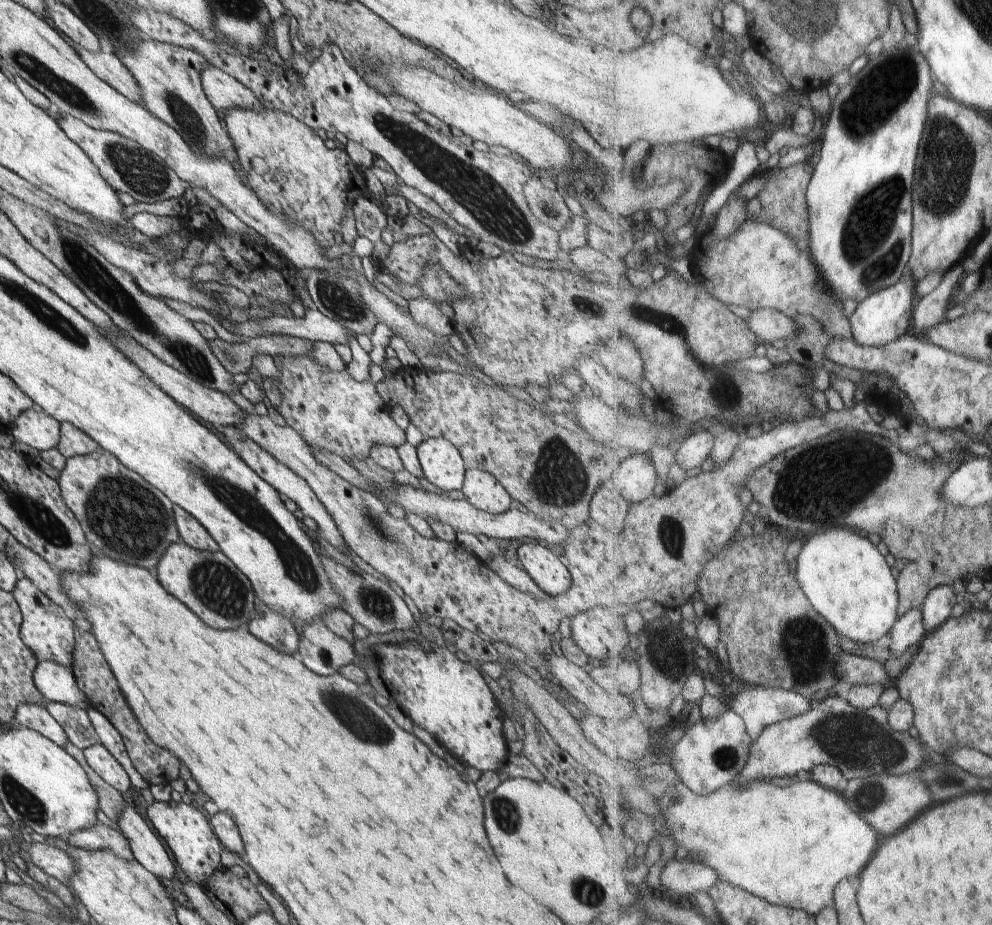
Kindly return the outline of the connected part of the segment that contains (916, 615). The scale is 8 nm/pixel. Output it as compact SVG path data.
M924 607L914 608L906 613L891 632L894 656L902 656L910 646L921 645L929 633L926 628L926 618L924 618Z

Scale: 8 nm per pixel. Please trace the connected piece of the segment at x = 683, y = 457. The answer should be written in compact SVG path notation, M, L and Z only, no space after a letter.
M702 430L693 434L681 447L678 447L679 466L685 471L698 468L699 466L702 467L702 464L710 456L713 457L716 444L716 436L712 432L708 432L708 430Z

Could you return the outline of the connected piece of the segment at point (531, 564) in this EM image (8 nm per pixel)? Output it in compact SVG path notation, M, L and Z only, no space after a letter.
M527 540L518 548L518 558L536 585L549 596L566 594L572 584L571 573L560 557L537 541Z

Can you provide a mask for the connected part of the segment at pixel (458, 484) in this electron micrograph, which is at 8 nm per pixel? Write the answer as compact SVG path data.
M441 437L422 440L416 448L424 477L444 493L461 490L466 466L452 442Z

